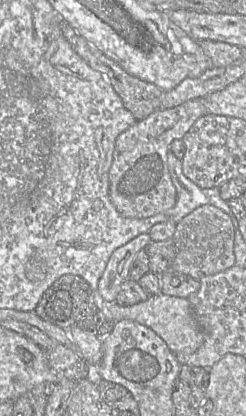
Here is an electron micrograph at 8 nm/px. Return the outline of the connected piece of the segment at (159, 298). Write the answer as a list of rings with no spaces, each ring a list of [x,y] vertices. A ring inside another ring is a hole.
[[[160,294],[149,296],[146,301],[132,306],[120,306],[116,302],[105,304],[99,311],[115,322],[133,320],[149,327],[165,341],[174,354],[192,354],[204,343],[204,334],[195,319],[192,306],[187,298]]]

